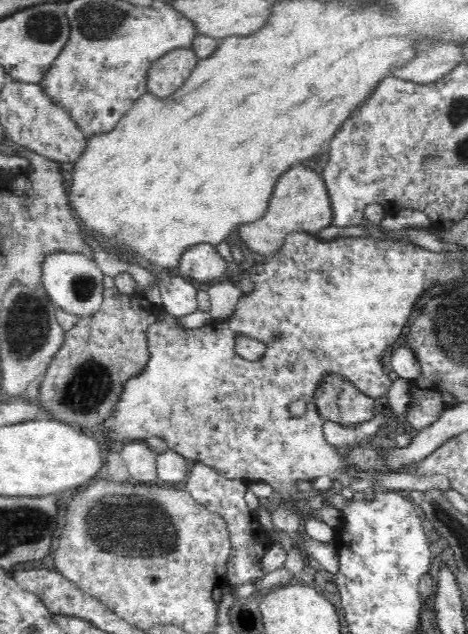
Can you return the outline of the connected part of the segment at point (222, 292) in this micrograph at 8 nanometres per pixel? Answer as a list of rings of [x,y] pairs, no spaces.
[[[226,277],[226,280],[220,280],[218,283],[210,285],[208,296],[210,296],[210,304],[212,304],[209,311],[212,321],[214,319],[226,321],[234,315],[238,301],[243,294],[241,289]]]

